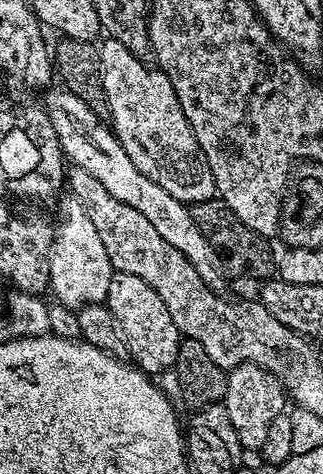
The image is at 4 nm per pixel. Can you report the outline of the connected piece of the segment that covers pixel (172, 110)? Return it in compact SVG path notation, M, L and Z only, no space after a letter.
M104 40L104 45L98 46L99 51L99 74L103 80L103 90L107 100L106 112L111 113L110 128L113 130L115 137L121 143L125 155L157 187L169 191L173 199L184 203L194 203L197 201L209 201L216 196L215 180L213 171L209 171L209 163L185 119L185 111L181 111L181 103L173 91L173 83L165 76L163 70L158 67L150 69L145 63L144 58L135 57L125 43Z

